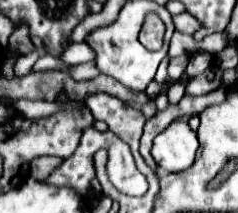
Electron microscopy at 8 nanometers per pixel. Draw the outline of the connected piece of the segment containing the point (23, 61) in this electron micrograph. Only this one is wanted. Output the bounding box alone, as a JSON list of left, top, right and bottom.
[17,51,39,75]

